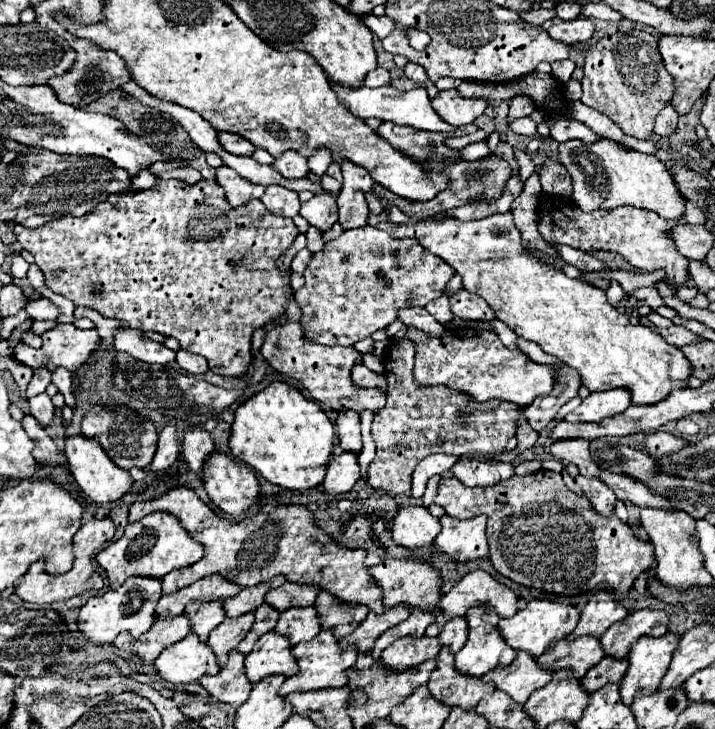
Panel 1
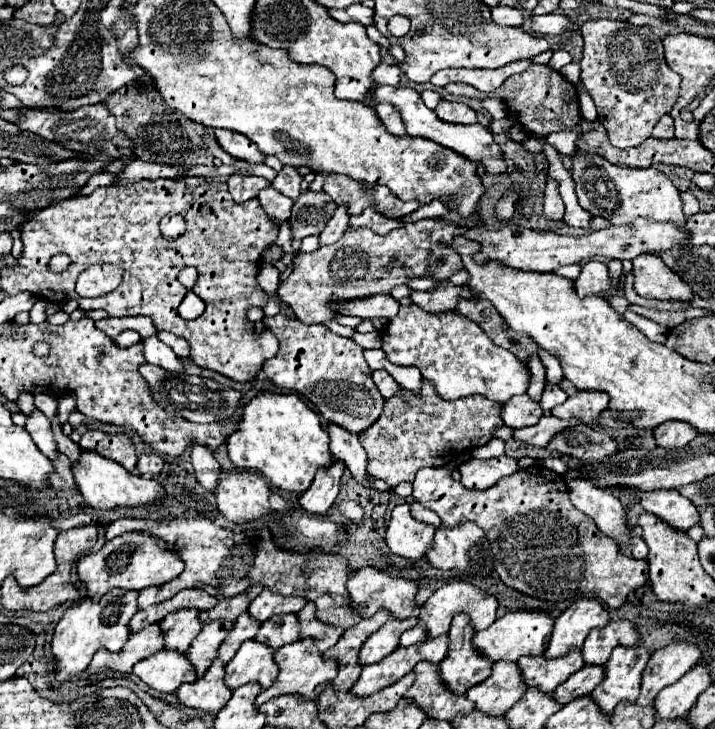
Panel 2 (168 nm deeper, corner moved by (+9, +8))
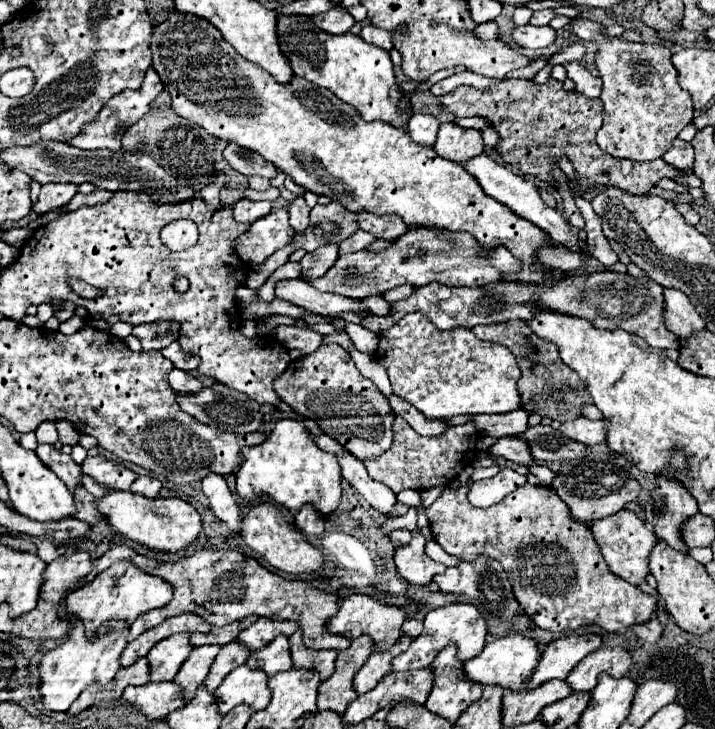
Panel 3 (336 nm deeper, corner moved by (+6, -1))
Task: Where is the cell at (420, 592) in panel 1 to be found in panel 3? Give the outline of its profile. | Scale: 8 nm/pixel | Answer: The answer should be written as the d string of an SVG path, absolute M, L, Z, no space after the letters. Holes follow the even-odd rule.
M351 594L351 596L341 600L341 608L339 608L337 616L333 616L329 620L329 630L335 634L349 636L349 638L357 638L359 634L367 634L375 640L379 650L387 650L389 646L393 646L399 640L401 626L405 620L407 620L407 614L399 606L383 604L381 600L367 596L367 594Z

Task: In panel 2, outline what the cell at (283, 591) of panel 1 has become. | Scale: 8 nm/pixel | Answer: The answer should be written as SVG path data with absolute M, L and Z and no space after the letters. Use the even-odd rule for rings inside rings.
M264 589L248 607L248 613L264 623L274 615L286 615L286 613L298 613L304 607L304 599L302 597L282 597L278 593L270 593L268 589Z

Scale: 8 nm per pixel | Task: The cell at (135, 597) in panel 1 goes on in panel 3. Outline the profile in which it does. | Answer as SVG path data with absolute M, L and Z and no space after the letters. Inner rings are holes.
M75 620L69 638L57 648L45 652L41 660L41 700L51 712L67 712L77 696L91 684L107 684L121 668L119 656L129 642L129 624L125 620L107 620L101 624L93 638L85 636L81 620Z

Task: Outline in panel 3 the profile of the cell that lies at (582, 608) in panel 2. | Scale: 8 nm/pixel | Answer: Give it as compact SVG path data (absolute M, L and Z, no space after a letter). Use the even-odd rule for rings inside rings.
M571 634L547 644L533 676L529 688L535 688L547 680L565 680L567 674L593 650L603 644L599 634Z

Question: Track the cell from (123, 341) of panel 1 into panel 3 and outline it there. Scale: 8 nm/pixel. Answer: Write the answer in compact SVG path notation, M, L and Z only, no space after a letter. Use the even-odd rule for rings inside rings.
M173 368L169 374L167 374L167 380L171 384L171 388L179 394L191 394L191 392L197 392L203 388L203 384L189 372L183 372L183 370L177 370Z

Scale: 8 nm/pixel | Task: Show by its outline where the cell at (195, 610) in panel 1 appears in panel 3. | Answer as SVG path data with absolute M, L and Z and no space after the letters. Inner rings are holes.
M189 632L169 636L157 642L153 650L149 650L147 660L151 666L151 680L173 680L175 678L181 664L187 660L187 656L193 650L189 636L191 636Z

